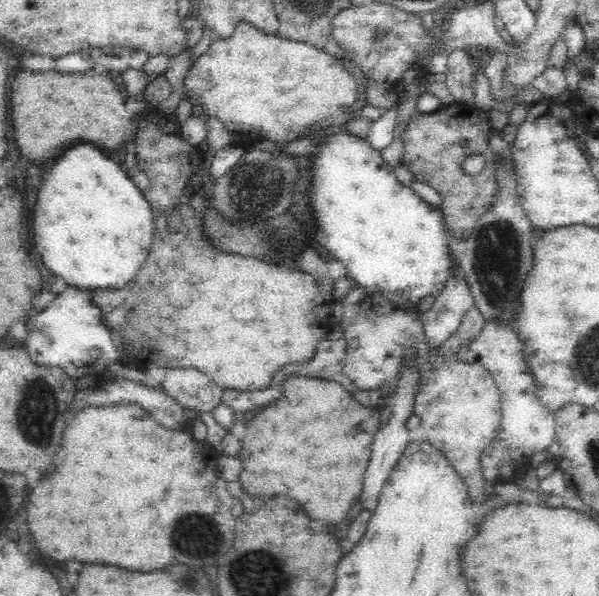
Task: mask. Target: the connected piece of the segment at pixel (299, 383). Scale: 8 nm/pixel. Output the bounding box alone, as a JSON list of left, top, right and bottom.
[238,375,380,528]

